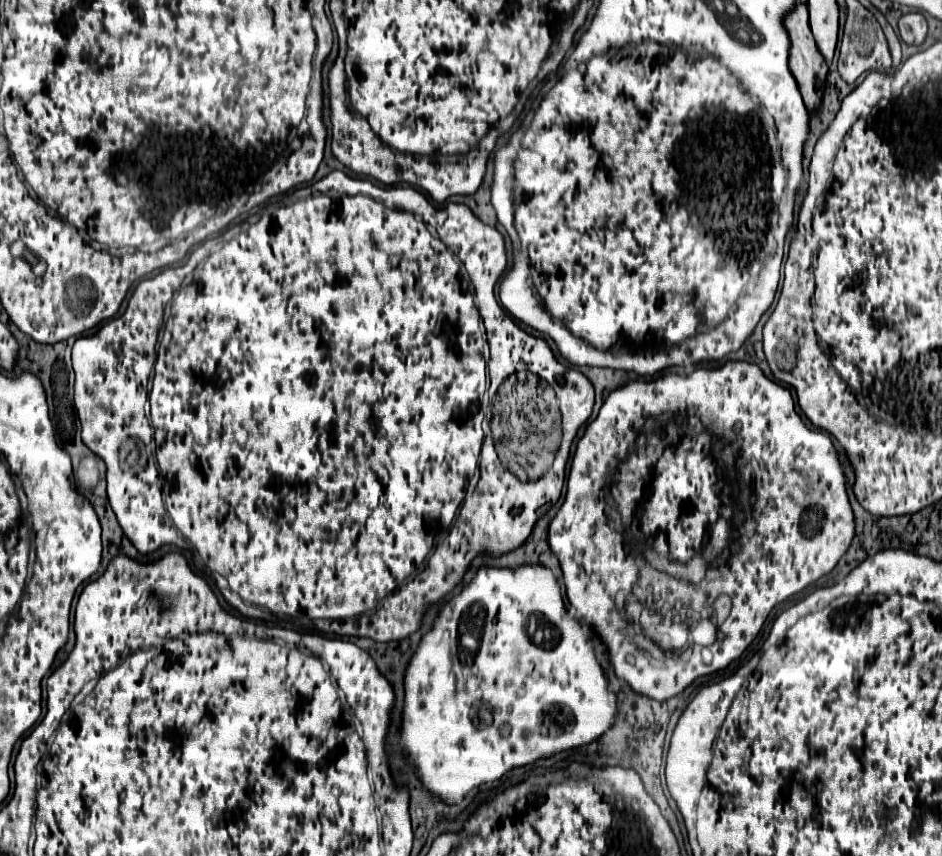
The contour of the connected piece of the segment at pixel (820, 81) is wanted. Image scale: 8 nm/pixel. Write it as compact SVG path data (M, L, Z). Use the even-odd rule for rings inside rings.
M798 3L796 9L792 9L786 15L786 29L788 29L790 41L792 41L790 71L794 73L798 85L800 85L800 93L804 97L806 107L810 111L814 111L822 103L828 65L826 65L822 53L818 51L814 37L810 33L808 7L804 3Z

